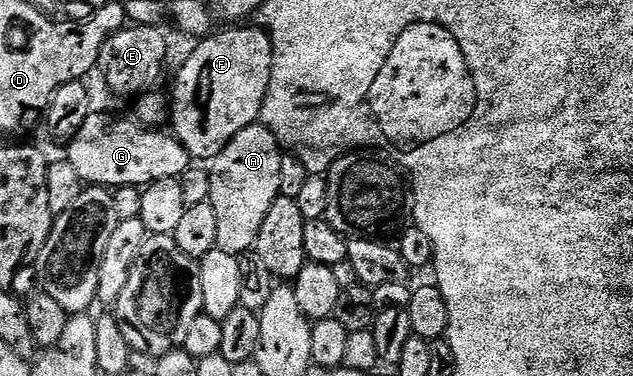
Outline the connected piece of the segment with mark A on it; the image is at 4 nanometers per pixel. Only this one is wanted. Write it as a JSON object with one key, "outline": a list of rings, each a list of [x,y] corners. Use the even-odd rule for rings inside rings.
{"outline":[[[256,123],[245,127],[245,131],[237,134],[210,162],[211,195],[209,200],[211,206],[217,211],[218,248],[227,253],[242,255],[256,248],[265,217],[269,215],[269,209],[273,207],[275,200],[281,196],[285,153],[279,148],[281,148],[281,142],[273,130],[262,123]]]}

